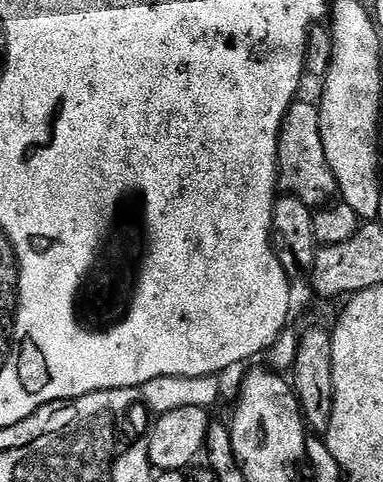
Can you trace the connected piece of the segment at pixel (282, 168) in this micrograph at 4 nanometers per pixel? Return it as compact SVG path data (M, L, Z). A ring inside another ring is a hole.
M300 98L288 108L280 124L276 162L279 168L279 187L287 195L306 202L308 208L319 210L337 195L334 170L330 170L330 162L326 162L326 150L322 146L320 109L315 103L307 104L304 98Z

